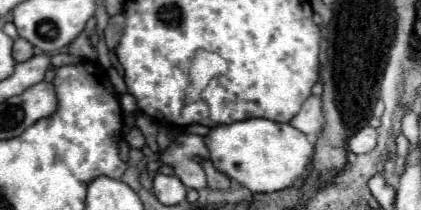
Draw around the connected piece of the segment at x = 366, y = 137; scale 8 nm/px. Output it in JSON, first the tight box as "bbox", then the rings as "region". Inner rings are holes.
{"bbox":[346,126,376,154],"region":[[[370,126],[360,128],[350,140],[346,140],[346,146],[354,154],[366,154],[368,150],[372,150],[376,146],[376,130]]]}

